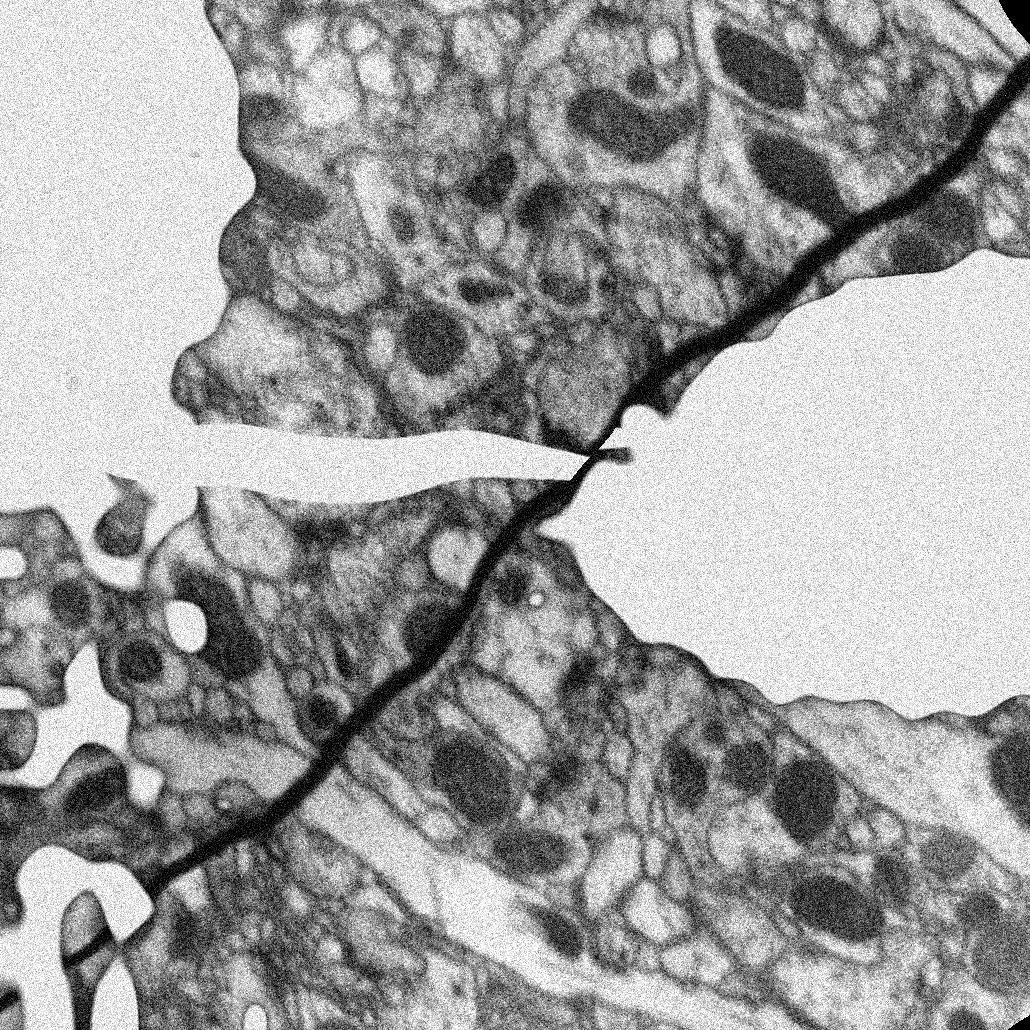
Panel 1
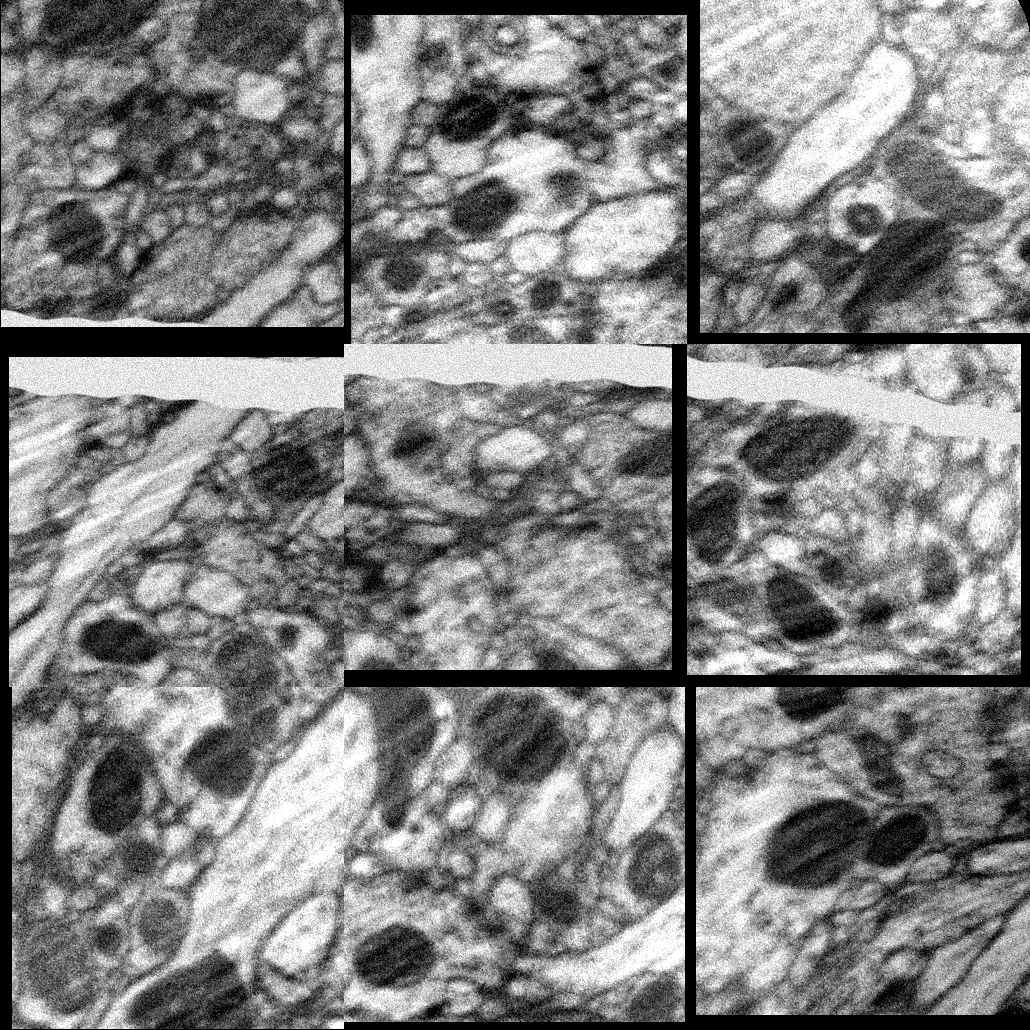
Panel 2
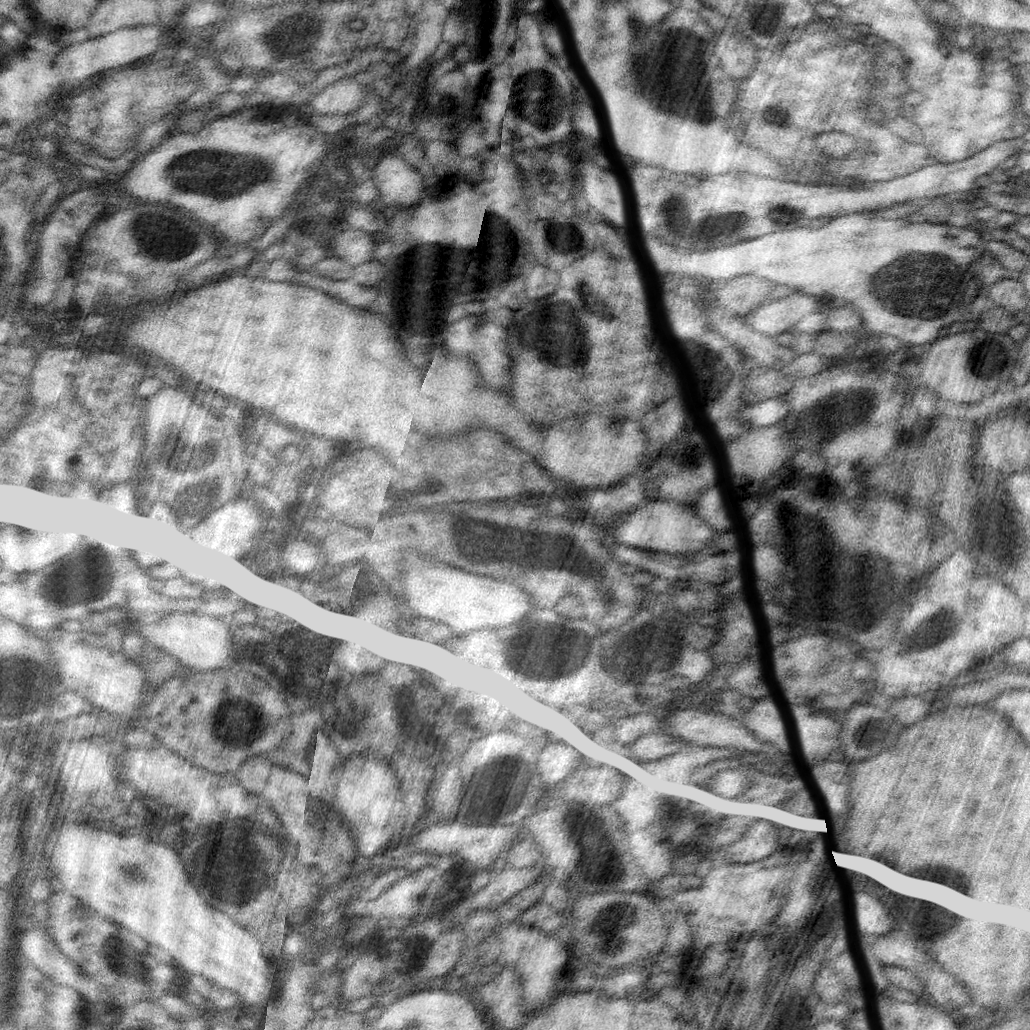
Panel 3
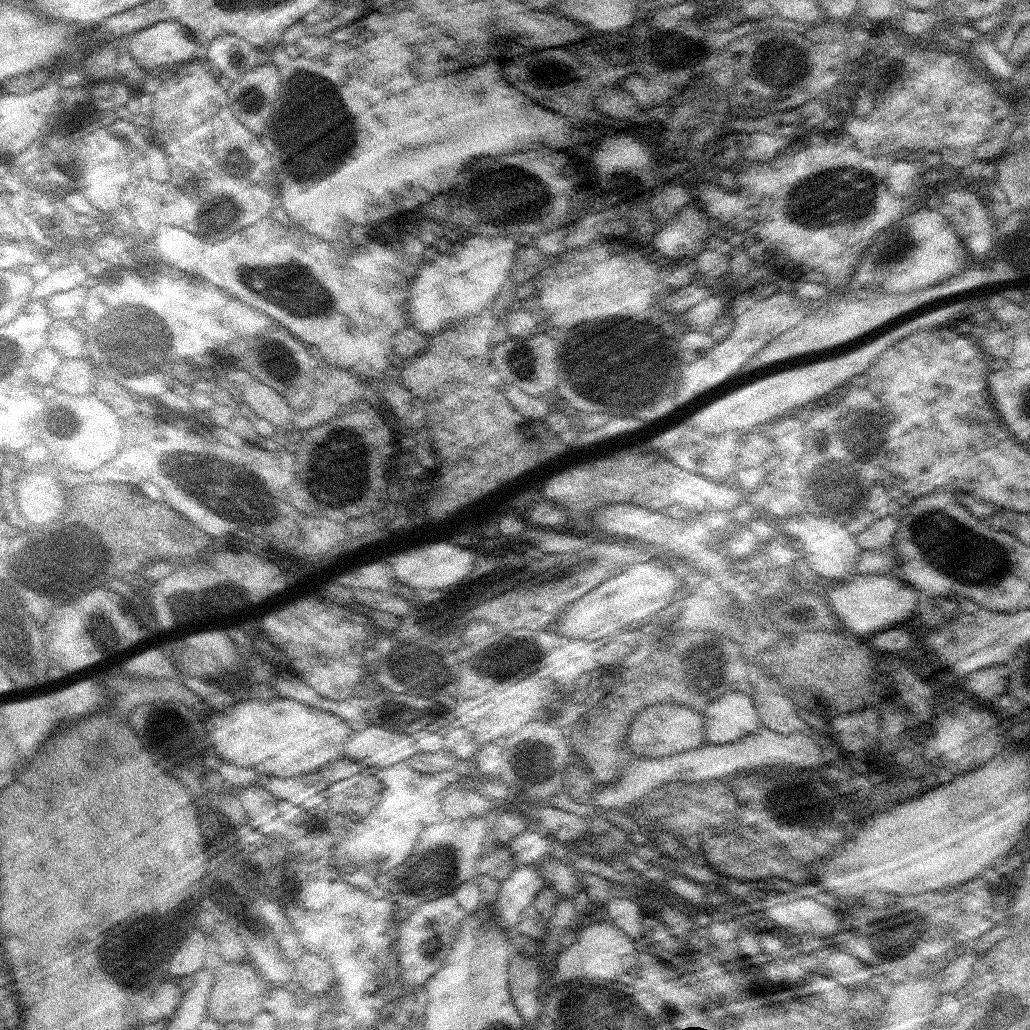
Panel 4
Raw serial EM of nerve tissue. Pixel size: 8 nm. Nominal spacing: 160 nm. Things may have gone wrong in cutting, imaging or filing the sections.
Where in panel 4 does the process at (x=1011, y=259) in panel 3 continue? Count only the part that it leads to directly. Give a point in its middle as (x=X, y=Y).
(x=65, y=306)

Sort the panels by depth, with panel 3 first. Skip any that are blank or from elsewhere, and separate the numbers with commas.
3, 4, 2, 1

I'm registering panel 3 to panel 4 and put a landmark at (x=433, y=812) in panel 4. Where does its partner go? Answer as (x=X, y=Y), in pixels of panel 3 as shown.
(x=617, y=808)

